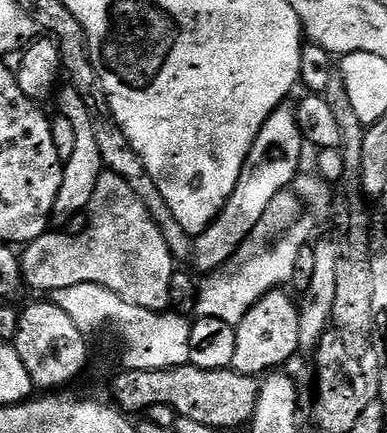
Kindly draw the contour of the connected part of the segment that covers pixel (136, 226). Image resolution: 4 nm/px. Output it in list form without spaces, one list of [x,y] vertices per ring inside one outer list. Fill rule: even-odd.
[[[103,171],[97,178],[97,190],[93,190],[93,198],[89,209],[91,221],[80,236],[66,236],[63,230],[48,230],[34,242],[22,249],[23,278],[28,289],[35,292],[54,294],[57,290],[72,288],[78,284],[104,284],[113,294],[117,294],[125,302],[133,306],[141,306],[150,312],[168,311],[169,282],[177,271],[177,263],[165,244],[161,230],[150,217],[149,211],[141,199],[134,194],[132,187],[125,180],[110,171]]]

